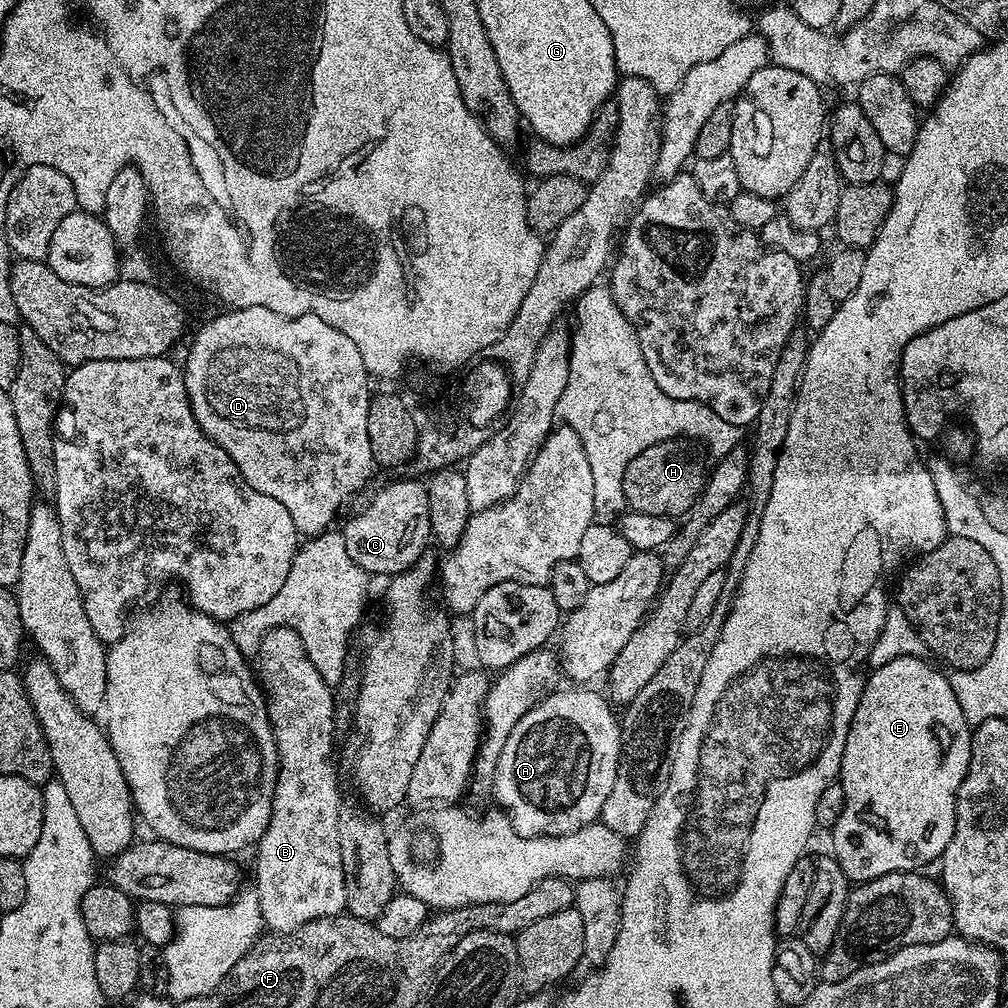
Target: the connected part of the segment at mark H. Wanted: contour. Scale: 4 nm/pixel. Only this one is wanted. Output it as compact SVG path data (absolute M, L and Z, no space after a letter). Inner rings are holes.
M680 438L663 440L642 450L642 454L626 466L622 490L624 503L631 511L673 518L691 513L693 504L700 499L700 491L704 489L706 467L687 446Z

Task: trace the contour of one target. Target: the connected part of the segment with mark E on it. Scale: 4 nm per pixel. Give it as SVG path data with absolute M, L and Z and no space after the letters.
M903 656L894 658L894 662L886 662L886 666L878 666L867 673L864 689L858 702L858 710L854 710L854 718L848 727L846 734L846 746L842 750L842 762L840 763L840 775L838 783L844 791L844 809L838 818L838 822L832 825L832 848L836 861L842 866L849 881L863 882L873 880L886 874L895 872L914 872L923 869L923 864L939 861L944 855L946 846L950 846L950 838L954 834L954 822L956 821L956 795L958 786L962 786L962 778L970 766L972 757L972 734L966 714L962 714L962 706L958 706L958 698L952 689L951 679L943 676L936 668L927 664L927 659L917 656Z

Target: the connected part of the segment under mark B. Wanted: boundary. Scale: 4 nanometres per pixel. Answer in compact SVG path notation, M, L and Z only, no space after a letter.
M272 627L260 640L259 650L256 653L260 659L260 672L258 668L258 683L264 693L264 699L268 706L268 721L272 724L272 733L276 739L276 753L280 756L280 766L276 774L276 789L272 799L272 813L270 822L262 834L262 838L255 845L256 848L256 881L254 887L258 894L260 903L260 913L264 919L265 929L276 934L287 934L298 930L306 922L314 922L318 918L341 915L347 909L346 902L346 882L344 881L344 871L342 870L342 846L338 846L338 818L340 817L340 780L336 777L336 760L332 757L332 751L336 748L336 704L332 701L333 689L314 670L314 662L306 654L304 643L299 634L291 627Z

